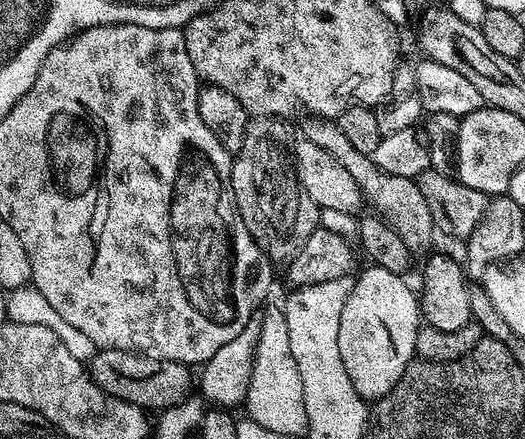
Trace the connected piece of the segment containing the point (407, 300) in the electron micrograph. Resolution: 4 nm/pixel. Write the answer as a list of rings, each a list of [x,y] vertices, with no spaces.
[[[371,265],[363,274],[355,277],[353,291],[349,291],[349,299],[345,299],[345,307],[341,311],[341,327],[337,331],[341,363],[345,363],[345,371],[349,371],[349,379],[355,384],[355,390],[368,403],[389,395],[389,391],[397,387],[405,367],[416,356],[417,331],[421,327],[419,298],[416,290],[410,289],[403,280],[400,274],[385,271],[379,265]]]

